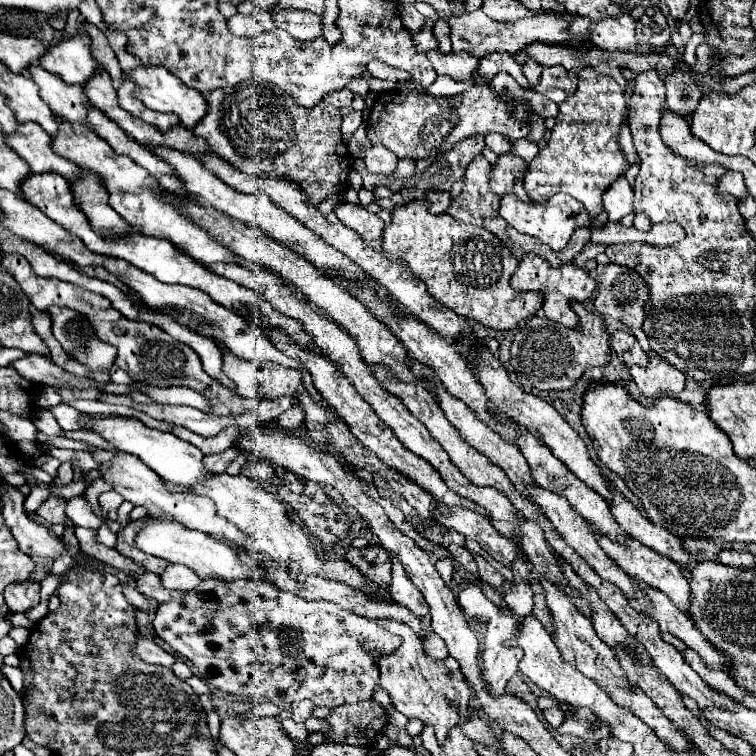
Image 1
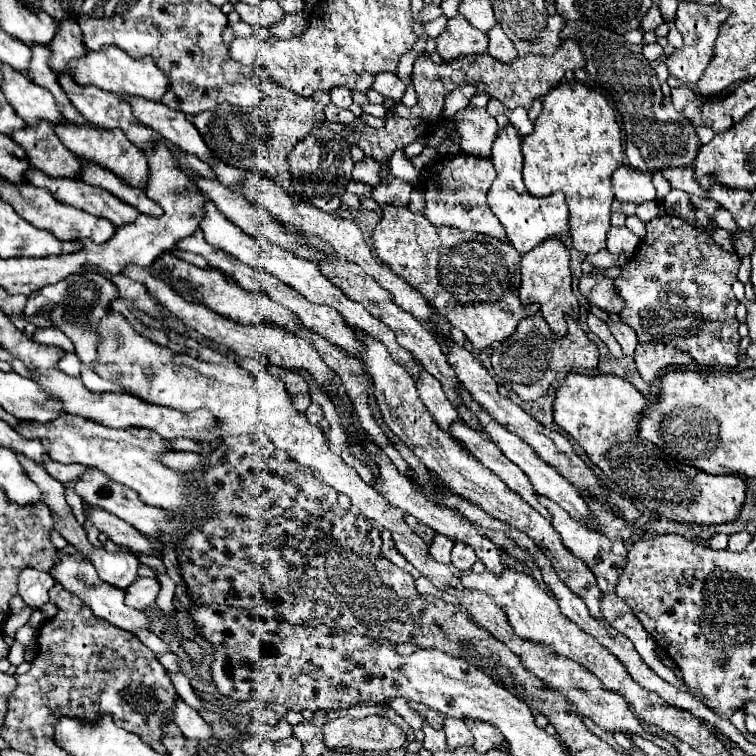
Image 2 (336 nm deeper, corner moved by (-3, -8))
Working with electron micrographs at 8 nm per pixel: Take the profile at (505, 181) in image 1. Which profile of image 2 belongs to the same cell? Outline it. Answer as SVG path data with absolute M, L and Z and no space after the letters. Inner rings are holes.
M464 108L454 114L456 130L460 132L460 148L472 156L490 158L492 144L498 136L498 124L484 108Z

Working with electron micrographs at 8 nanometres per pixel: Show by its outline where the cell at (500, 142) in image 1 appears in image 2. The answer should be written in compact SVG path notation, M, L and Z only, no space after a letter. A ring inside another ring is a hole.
M516 108L508 114L508 120L510 124L518 130L520 136L528 136L532 132L532 122L528 120L528 112L524 108Z

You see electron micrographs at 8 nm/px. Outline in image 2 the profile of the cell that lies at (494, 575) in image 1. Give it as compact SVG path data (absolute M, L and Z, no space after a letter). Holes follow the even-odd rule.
M454 542L452 562L454 562L454 568L456 568L456 570L460 570L460 572L468 572L468 570L472 570L472 564L476 562L476 554L474 554L472 548L468 548L466 544Z

